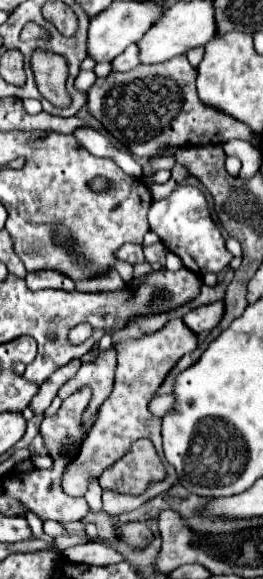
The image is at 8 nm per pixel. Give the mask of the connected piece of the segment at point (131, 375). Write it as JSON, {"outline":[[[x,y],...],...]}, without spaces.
{"outline":[[[171,320],[163,330],[151,336],[143,336],[139,340],[131,340],[125,344],[119,344],[117,348],[117,372],[115,372],[115,384],[109,394],[109,398],[103,402],[99,408],[97,420],[93,422],[79,456],[69,464],[67,472],[63,474],[63,490],[71,496],[85,496],[89,488],[91,478],[99,478],[103,470],[113,466],[119,458],[123,458],[131,444],[139,438],[149,438],[154,444],[159,457],[165,468],[167,468],[167,478],[161,484],[151,484],[149,490],[141,496],[127,496],[127,494],[117,494],[117,492],[103,492],[103,510],[109,516],[121,516],[123,512],[131,512],[139,508],[141,504],[149,502],[151,498],[167,492],[173,488],[179,478],[175,476],[175,468],[167,462],[163,452],[161,424],[162,419],[149,412],[149,402],[155,398],[159,386],[167,378],[167,372],[181,360],[181,356],[193,352],[197,348],[197,334],[193,334],[183,320]]]}

